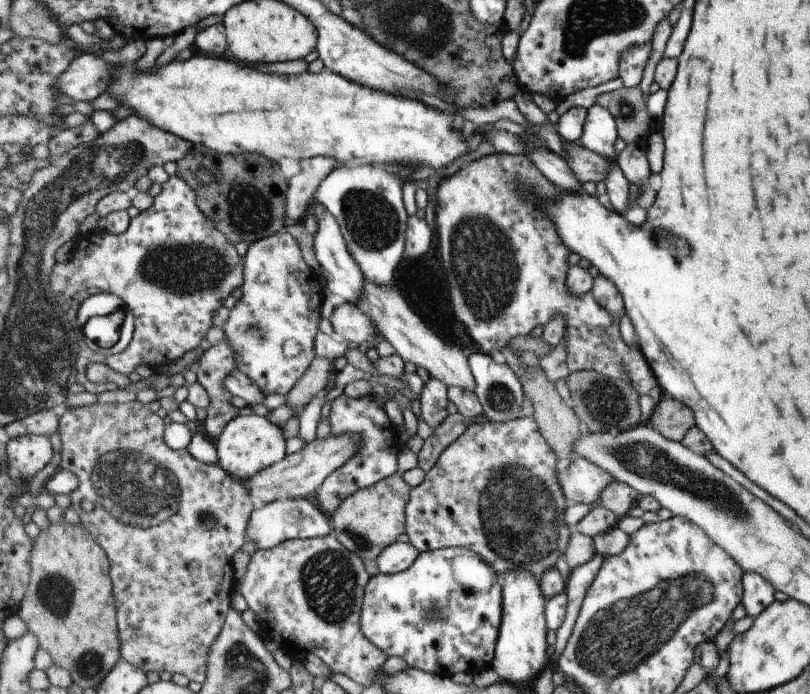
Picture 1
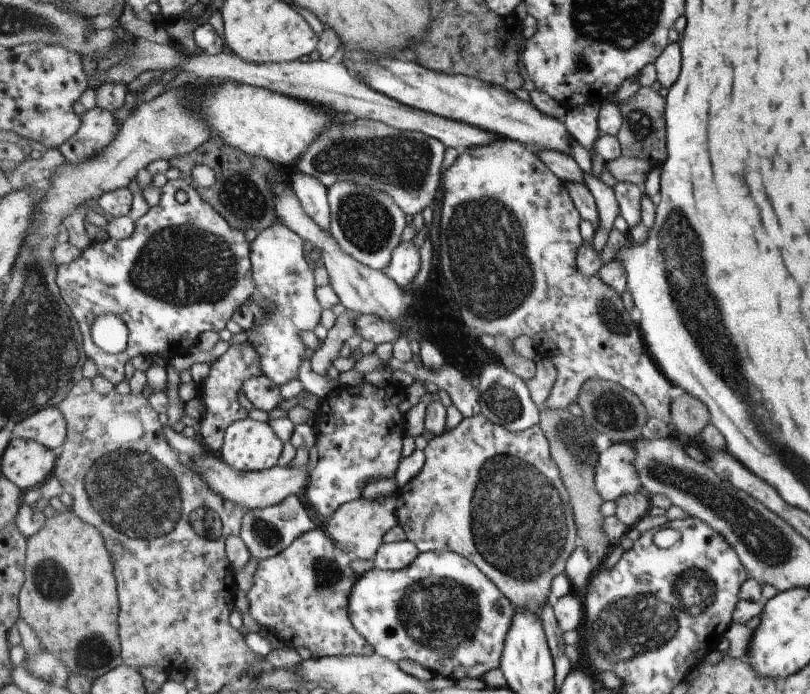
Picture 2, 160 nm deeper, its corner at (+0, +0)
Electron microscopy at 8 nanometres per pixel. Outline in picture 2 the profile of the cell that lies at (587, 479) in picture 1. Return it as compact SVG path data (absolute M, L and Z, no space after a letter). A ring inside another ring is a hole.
M612 443L600 454L596 483L606 501L617 501L625 495L646 492L636 467L636 444Z

